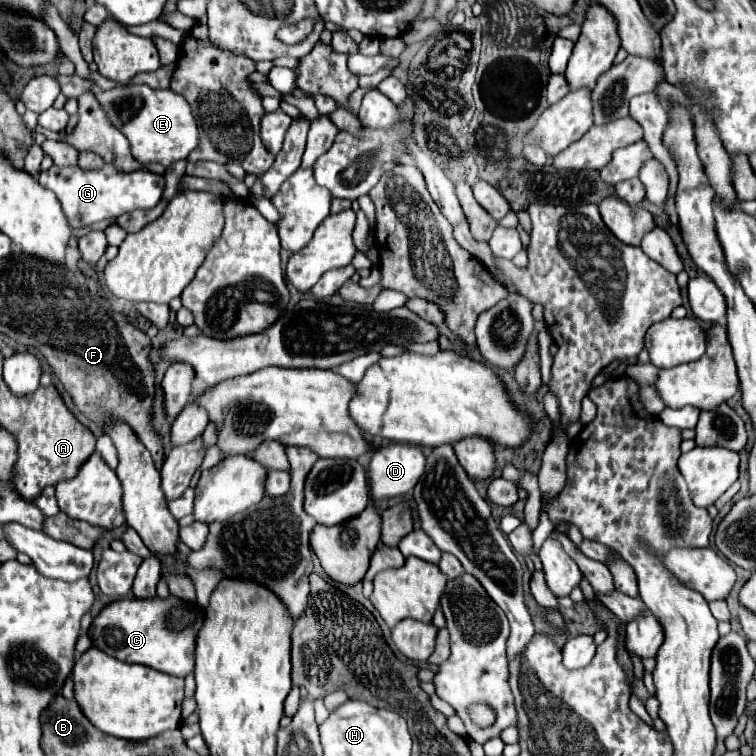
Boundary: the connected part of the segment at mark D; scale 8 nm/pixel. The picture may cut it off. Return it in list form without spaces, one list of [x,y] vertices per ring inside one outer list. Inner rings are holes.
[[[387,444],[373,452],[367,478],[373,500],[393,498],[413,490],[425,470],[425,456],[413,444]]]

